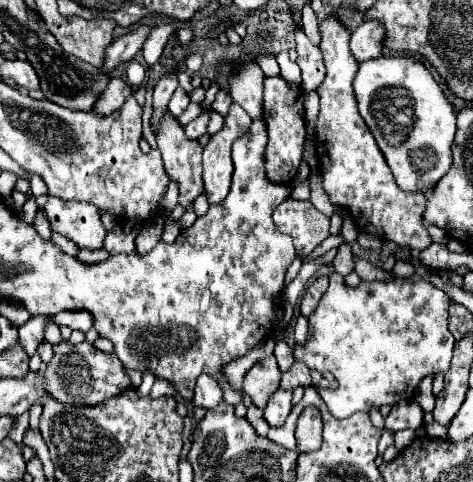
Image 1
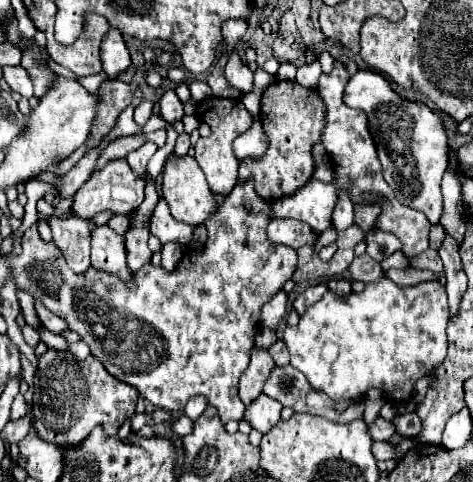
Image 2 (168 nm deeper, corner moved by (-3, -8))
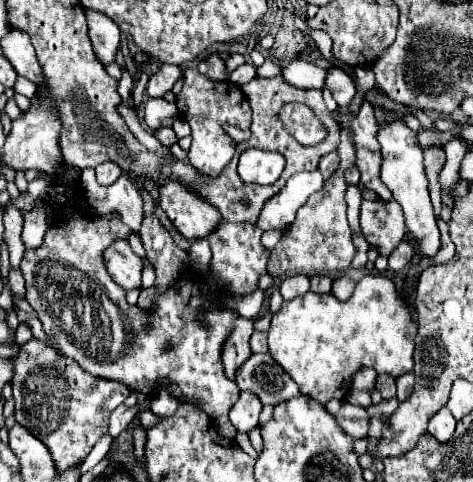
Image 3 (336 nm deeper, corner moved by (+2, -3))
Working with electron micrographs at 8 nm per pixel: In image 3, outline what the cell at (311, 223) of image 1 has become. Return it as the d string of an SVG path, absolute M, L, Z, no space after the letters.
M269 229L269 231L265 231L265 233L263 233L261 243L263 243L263 247L273 249L273 247L281 241L281 237L283 237L283 231L281 231L281 229Z

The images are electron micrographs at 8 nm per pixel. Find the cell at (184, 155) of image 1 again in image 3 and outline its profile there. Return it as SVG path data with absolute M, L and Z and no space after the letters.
M169 181L159 189L159 205L187 239L201 239L211 233L207 229L207 217L201 217L205 205L195 203L195 193L177 181Z

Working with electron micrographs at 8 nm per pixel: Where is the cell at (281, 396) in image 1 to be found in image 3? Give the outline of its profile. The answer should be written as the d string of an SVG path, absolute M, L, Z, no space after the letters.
M241 391L239 401L229 411L229 419L237 431L247 433L249 429L259 425L261 409L263 409L263 403L257 395L253 395L251 391Z

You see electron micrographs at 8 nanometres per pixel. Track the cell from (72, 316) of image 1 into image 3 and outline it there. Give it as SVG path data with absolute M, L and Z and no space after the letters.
M11 269L9 273L9 283L11 283L11 291L19 297L19 299L25 299L25 281L23 281L23 275L19 269Z

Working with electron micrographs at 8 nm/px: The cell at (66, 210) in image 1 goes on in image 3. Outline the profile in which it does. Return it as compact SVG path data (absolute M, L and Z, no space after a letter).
M115 239L105 251L103 251L103 263L113 277L113 281L123 287L125 291L139 289L141 287L141 271L143 263L141 257L137 257L127 239Z

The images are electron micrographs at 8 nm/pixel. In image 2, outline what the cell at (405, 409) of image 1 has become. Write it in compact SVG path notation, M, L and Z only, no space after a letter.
M378 416L372 424L368 424L368 432L370 432L372 440L388 440L390 436L396 434L394 426L392 426L388 420L380 418L380 416Z

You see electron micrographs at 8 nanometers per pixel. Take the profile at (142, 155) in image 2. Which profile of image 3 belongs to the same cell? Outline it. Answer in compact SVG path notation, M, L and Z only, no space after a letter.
M85 168L81 173L81 185L85 201L93 213L105 215L117 211L131 231L139 231L143 221L143 201L127 171L122 171L113 185L103 187L97 183L95 170Z

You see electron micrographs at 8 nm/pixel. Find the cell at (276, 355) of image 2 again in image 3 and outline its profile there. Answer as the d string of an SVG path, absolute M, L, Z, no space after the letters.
M253 333L251 335L251 349L253 353L269 353L269 347L267 347L267 333Z

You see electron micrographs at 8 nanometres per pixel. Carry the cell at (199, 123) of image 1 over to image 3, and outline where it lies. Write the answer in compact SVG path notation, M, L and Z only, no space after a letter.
M173 127L157 129L157 131L155 131L155 137L157 137L163 145L167 145L167 147L171 147L171 145L175 145L175 143L177 143L177 135L175 135Z

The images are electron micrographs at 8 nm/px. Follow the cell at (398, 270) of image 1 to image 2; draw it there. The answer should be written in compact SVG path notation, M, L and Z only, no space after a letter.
M368 254L358 256L358 258L352 262L352 266L350 266L350 270L348 270L348 272L352 274L352 278L354 278L354 280L362 280L362 282L380 280L380 278L384 278L384 276L386 276L386 274L382 272L380 264L378 264L376 260L372 260Z

